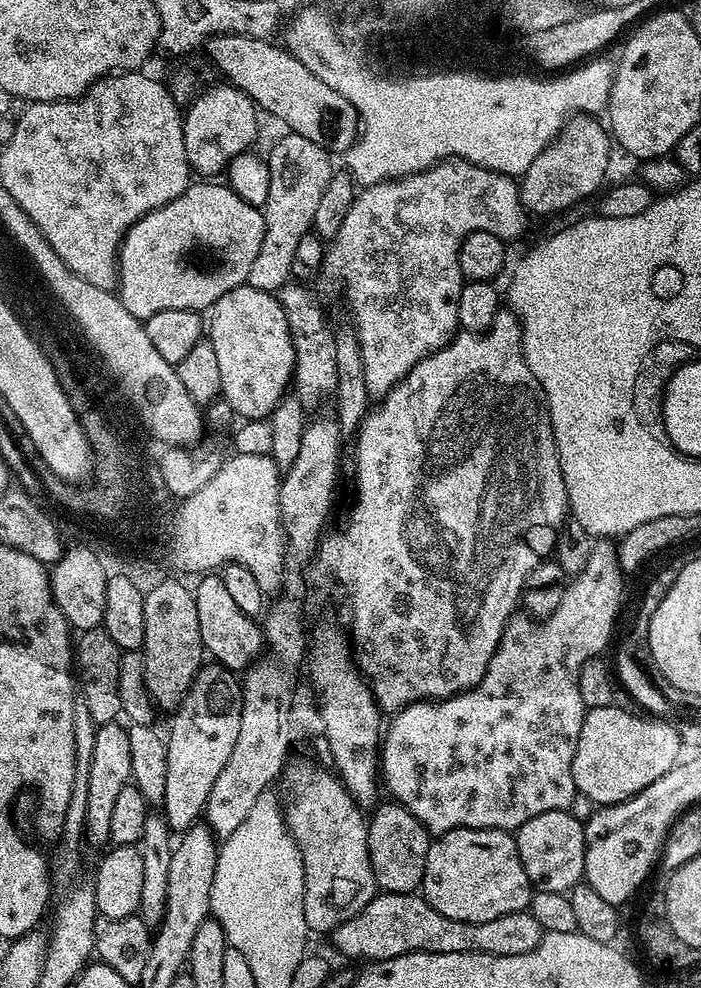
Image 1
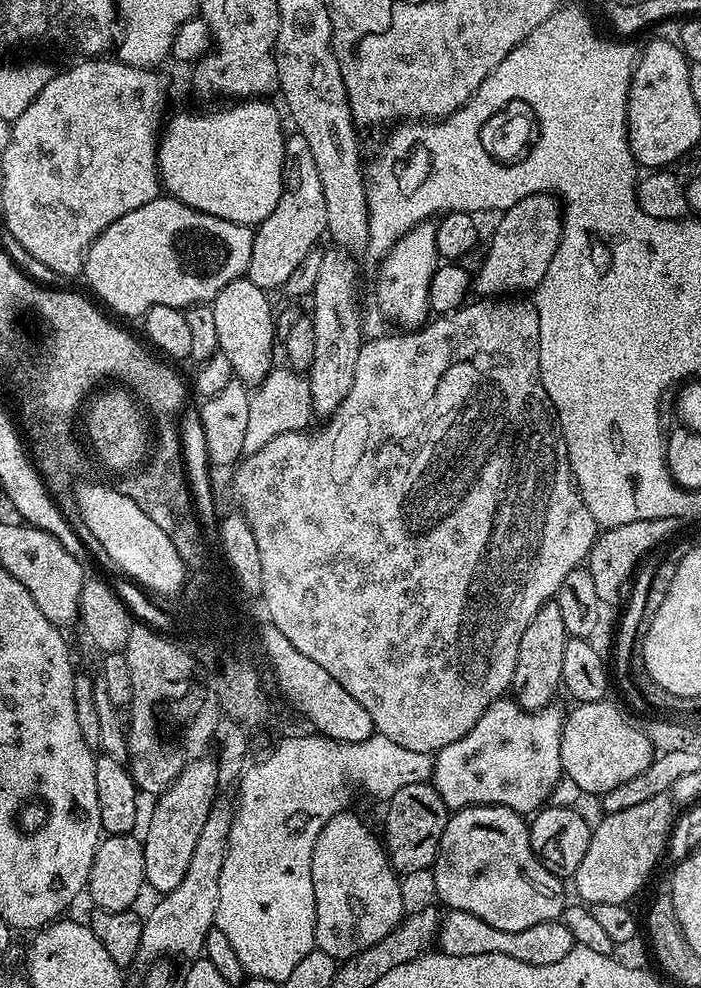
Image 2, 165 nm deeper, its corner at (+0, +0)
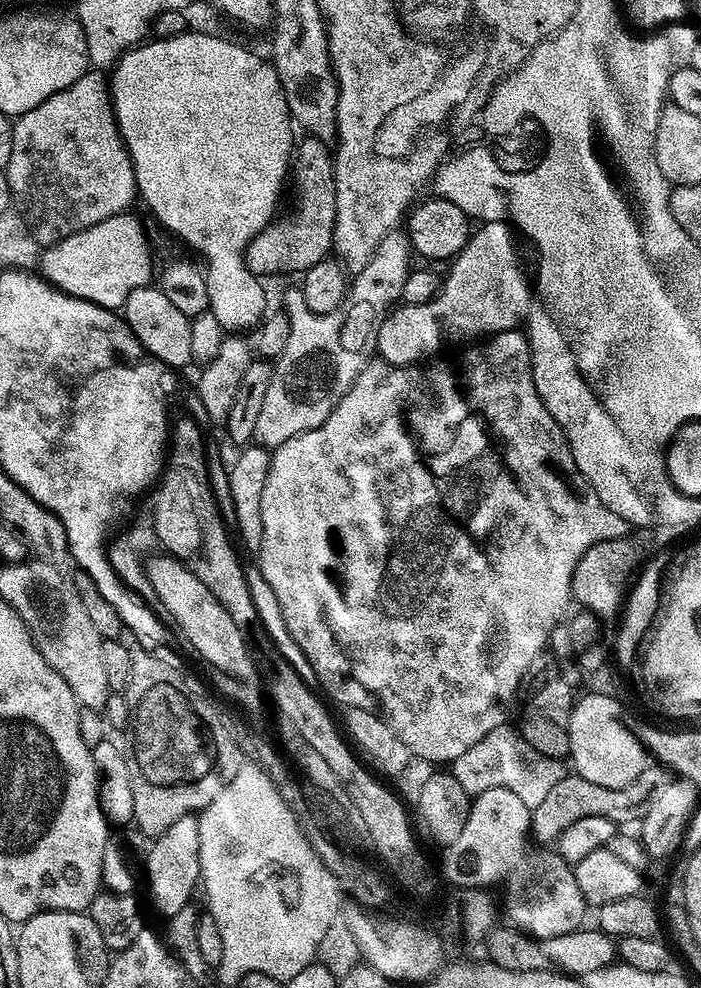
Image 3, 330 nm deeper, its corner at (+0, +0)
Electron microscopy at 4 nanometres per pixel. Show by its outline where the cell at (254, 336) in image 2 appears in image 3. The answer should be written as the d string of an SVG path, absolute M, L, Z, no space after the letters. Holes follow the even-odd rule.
M189 30L178 34L174 38L155 38L147 42L141 42L121 54L110 72L110 91L112 93L112 109L116 115L116 125L120 128L120 136L124 139L124 145L128 147L128 153L134 166L134 178L136 179L136 191L139 199L144 199L144 204L156 215L156 220L164 228L169 228L180 240L185 240L202 261L204 281L206 282L206 294L208 295L207 311L218 318L218 326L222 326L225 333L244 334L255 329L263 320L265 312L269 311L268 296L264 293L261 277L255 276L244 261L244 252L248 249L251 240L260 233L263 228L273 223L277 215L276 203L280 200L280 191L290 176L290 157L294 152L294 139L292 140L292 128L294 121L286 94L282 90L282 82L278 78L276 68L267 59L264 60L256 52L235 44L232 40L223 40L220 36L211 36L208 32L195 32Z

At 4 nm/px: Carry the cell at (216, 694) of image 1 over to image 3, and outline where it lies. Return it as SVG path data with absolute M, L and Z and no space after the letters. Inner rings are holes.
M195 815L183 816L165 832L151 841L152 849L146 852L146 880L148 876L148 896L152 899L152 908L167 918L178 914L193 903L192 891L197 891L200 879L200 859L198 858L198 826Z

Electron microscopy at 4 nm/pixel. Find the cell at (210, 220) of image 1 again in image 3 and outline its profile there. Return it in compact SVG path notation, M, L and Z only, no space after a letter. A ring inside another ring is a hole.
M133 214L106 218L106 222L98 222L94 226L86 226L86 230L78 230L57 244L47 245L38 257L38 272L48 283L71 296L94 302L103 308L123 309L126 298L134 294L134 290L147 288L153 283L152 248L148 245L148 236L144 233L144 224Z

